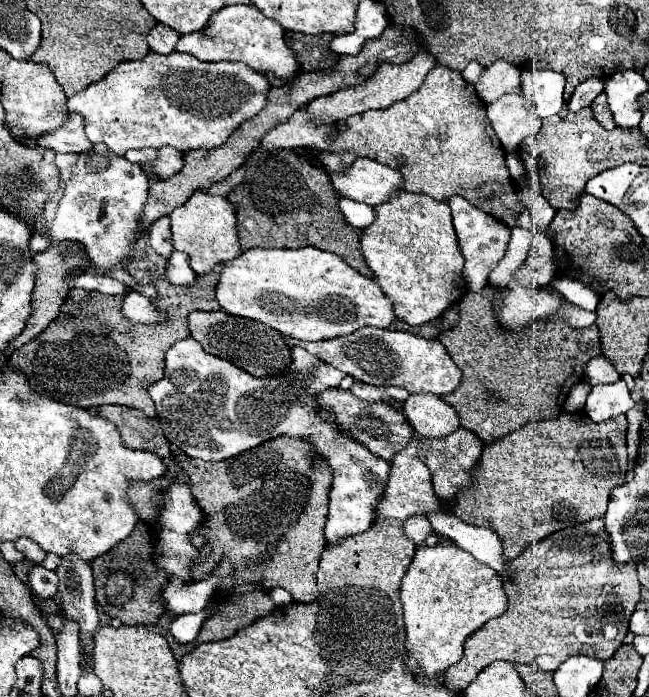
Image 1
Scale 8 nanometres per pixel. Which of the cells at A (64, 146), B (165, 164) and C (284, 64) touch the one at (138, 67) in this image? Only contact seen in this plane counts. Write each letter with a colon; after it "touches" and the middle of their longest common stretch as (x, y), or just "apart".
A: touches (84, 124)
B: touches (172, 147)
C: touches (220, 60)

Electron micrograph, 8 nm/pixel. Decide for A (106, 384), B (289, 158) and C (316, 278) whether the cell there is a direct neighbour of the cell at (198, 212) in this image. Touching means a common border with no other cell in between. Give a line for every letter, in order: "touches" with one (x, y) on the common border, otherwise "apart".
A: touches (210, 270)
B: touches (235, 223)
C: touches (233, 258)

